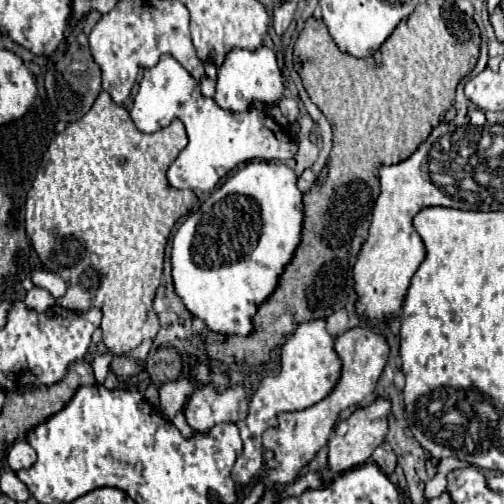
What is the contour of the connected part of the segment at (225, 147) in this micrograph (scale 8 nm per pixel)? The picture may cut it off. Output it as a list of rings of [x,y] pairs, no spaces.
[[[164,55],[158,65],[144,71],[130,115],[134,125],[143,133],[153,133],[174,119],[182,119],[186,125],[190,141],[168,169],[168,181],[176,189],[212,191],[218,181],[240,163],[286,161],[298,151],[298,145],[262,109],[254,107],[246,113],[232,113],[220,109],[214,99],[202,97],[198,81],[170,55]]]

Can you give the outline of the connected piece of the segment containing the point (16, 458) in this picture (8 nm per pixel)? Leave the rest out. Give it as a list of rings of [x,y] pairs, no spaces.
[[[16,441],[8,451],[8,465],[12,471],[28,469],[36,463],[36,451],[26,441]]]

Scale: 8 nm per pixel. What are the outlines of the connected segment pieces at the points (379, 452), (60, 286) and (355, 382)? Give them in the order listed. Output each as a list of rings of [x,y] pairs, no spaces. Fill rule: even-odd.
[[[378,447],[374,453],[372,453],[372,461],[386,473],[386,475],[392,475],[394,473],[394,467],[396,467],[396,455],[386,449],[386,447]]]
[[[32,271],[32,281],[34,281],[34,285],[46,289],[54,299],[64,297],[64,293],[66,293],[66,283],[56,273],[50,273],[50,271]]]
[[[354,327],[344,331],[336,337],[336,353],[342,357],[342,375],[336,385],[336,389],[322,399],[320,403],[300,409],[300,411],[286,411],[278,413],[278,427],[270,427],[262,435],[264,449],[270,449],[274,453],[274,459],[278,461],[276,469],[266,471],[266,479],[270,485],[286,485],[292,483],[300,469],[314,459],[314,455],[328,443],[328,437],[338,421],[338,413],[346,409],[348,405],[358,405],[364,397],[374,393],[376,381],[388,361],[390,347],[384,335],[376,333],[374,327]]]

